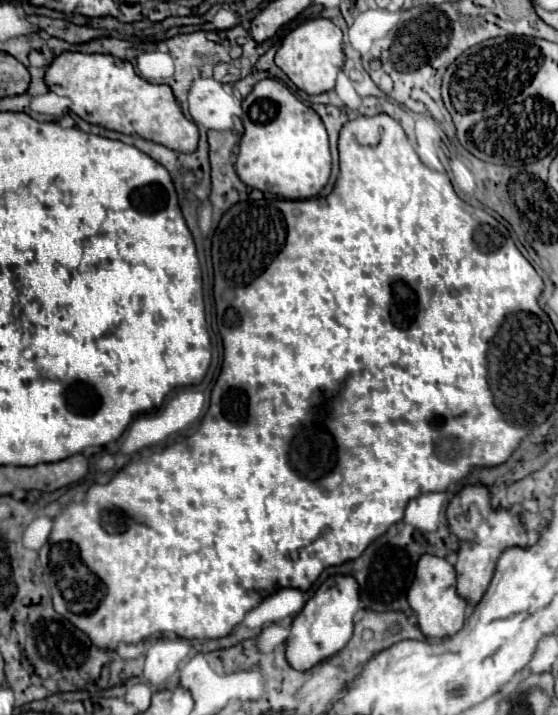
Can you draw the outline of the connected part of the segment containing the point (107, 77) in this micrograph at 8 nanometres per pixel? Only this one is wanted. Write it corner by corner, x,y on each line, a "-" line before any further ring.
60,53
48,67
44,81
50,91
68,97
70,109
92,125
102,125
124,135
138,135
180,153
192,153
198,145
198,129
182,115
170,87
152,85
138,77
130,61
100,53

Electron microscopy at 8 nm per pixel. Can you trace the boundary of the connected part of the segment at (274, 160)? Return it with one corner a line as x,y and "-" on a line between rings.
262,79
242,101
244,133
238,143
236,175
248,187
274,193
282,199
310,199
330,177
328,135
318,113
300,103
276,79

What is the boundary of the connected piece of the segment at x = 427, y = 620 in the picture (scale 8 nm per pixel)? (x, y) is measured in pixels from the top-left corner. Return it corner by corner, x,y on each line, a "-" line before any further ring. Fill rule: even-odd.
422,555
416,565
416,575
412,587
408,591
408,603
412,605
414,613
418,615
418,627
424,635
432,639
444,639
454,635
462,629
466,615
468,615
468,601
456,593
456,573
452,565
436,555
-
412,593
412,603
410,603

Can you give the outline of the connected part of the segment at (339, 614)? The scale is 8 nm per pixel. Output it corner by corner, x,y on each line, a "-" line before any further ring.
332,575
328,577
314,597
304,605
300,615
294,617
290,627
290,637
286,639
286,659
294,669
310,669
320,661
332,657
340,651
352,637
354,615
360,609
360,585
352,575

